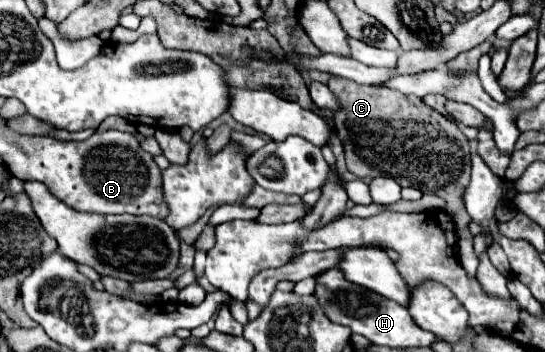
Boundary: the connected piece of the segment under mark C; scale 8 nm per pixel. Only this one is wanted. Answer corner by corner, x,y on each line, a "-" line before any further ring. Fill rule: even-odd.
331,77
329,87
341,105
333,115
333,123
345,145
347,169
359,179
383,175
395,179
401,187
415,187
421,193
443,197
447,201
447,211
457,213
455,227
459,239
471,237
467,229
471,219
461,205
461,195
471,179
471,153
469,141
459,127
415,95
357,85
341,77

